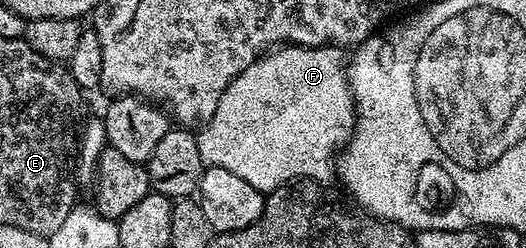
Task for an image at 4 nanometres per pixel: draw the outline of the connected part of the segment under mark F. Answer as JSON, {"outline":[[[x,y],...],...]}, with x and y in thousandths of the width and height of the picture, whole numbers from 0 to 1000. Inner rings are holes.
{"outline":[[[534,181],[519,198],[498,234],[489,234],[468,290],[452,302],[441,335],[422,371],[422,403],[414,403],[414,435],[407,435],[407,468],[386,508],[376,540],[376,613],[384,613],[384,645],[390,673],[426,669],[437,694],[447,694],[454,718],[468,726],[468,742],[483,742],[496,774],[515,774],[532,750],[546,750],[565,726],[591,726],[610,742],[622,738],[622,718],[633,714],[639,645],[654,585],[662,577],[662,552],[677,520],[677,419],[669,407],[669,359],[662,347],[658,294],[658,234],[641,190],[635,185],[559,185]]]}

